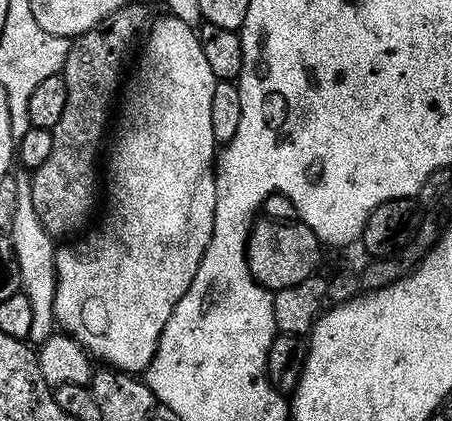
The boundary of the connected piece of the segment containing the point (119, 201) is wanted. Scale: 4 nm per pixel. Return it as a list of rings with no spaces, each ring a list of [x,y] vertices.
[[[166,17],[163,21],[158,21],[149,26],[148,36],[145,38],[144,44],[141,46],[142,58],[138,61],[138,78],[134,81],[134,86],[130,89],[130,98],[126,101],[126,110],[122,113],[122,126],[118,129],[118,138],[114,141],[114,150],[110,153],[110,166],[105,166],[104,169],[104,185],[106,185],[110,190],[105,190],[104,201],[106,197],[106,213],[107,217],[103,219],[102,226],[91,235],[87,241],[82,241],[79,245],[74,245],[71,249],[57,250],[58,255],[58,290],[56,291],[56,311],[54,312],[54,319],[57,328],[61,330],[63,334],[67,337],[73,337],[75,341],[79,341],[86,352],[90,354],[91,358],[97,359],[99,362],[105,363],[107,366],[113,367],[123,373],[129,373],[131,375],[142,375],[145,374],[146,370],[150,368],[152,359],[156,355],[158,350],[158,344],[160,339],[164,335],[164,327],[168,327],[168,319],[172,319],[172,311],[176,311],[176,307],[180,303],[180,299],[184,299],[184,295],[188,291],[188,287],[192,283],[192,279],[196,279],[196,271],[200,271],[200,263],[204,259],[204,255],[208,251],[208,243],[212,239],[212,231],[214,230],[214,224],[216,223],[216,191],[218,190],[218,183],[216,180],[216,142],[214,136],[212,135],[212,95],[216,91],[218,86],[218,80],[212,75],[212,67],[208,67],[208,59],[204,59],[204,51],[202,50],[202,43],[197,32],[194,33],[181,21],[178,17]]]

